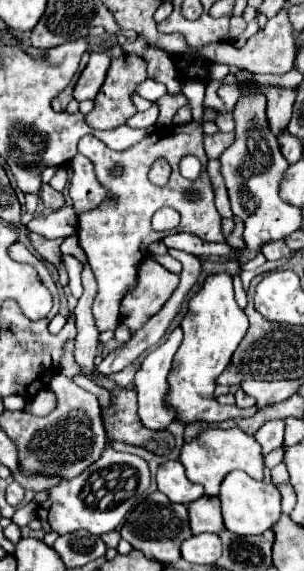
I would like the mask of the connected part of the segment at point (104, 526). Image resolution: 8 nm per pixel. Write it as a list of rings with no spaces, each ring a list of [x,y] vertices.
[[[107,441],[101,459],[87,467],[79,477],[63,481],[55,487],[49,487],[47,501],[39,505],[37,517],[43,525],[43,531],[57,531],[59,535],[73,533],[79,529],[91,531],[93,535],[103,535],[115,531],[121,519],[131,513],[139,501],[147,497],[151,477],[149,465],[145,459],[129,453],[113,451],[111,441]]]

